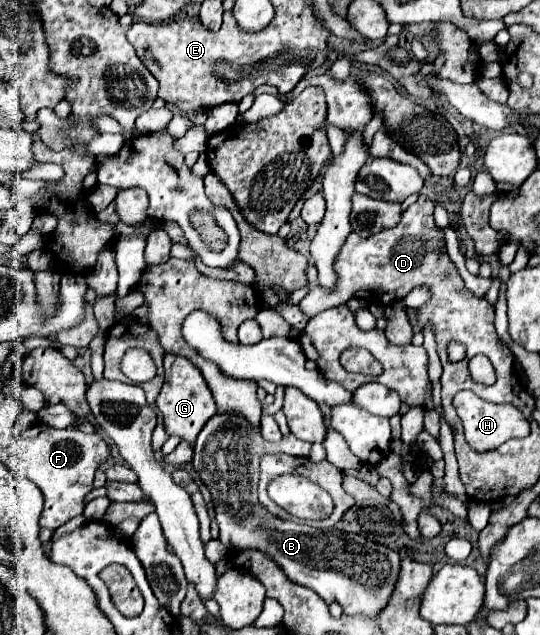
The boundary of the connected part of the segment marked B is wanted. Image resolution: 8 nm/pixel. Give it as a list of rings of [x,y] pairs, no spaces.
[[[215,413],[199,433],[193,451],[193,469],[211,491],[219,539],[227,549],[259,551],[267,555],[285,571],[289,581],[313,589],[327,603],[337,601],[345,615],[379,617],[399,579],[399,553],[335,527],[315,529],[271,515],[257,499],[259,461],[263,455],[279,455],[281,451],[279,445],[263,439],[259,427],[251,425],[243,415]]]

